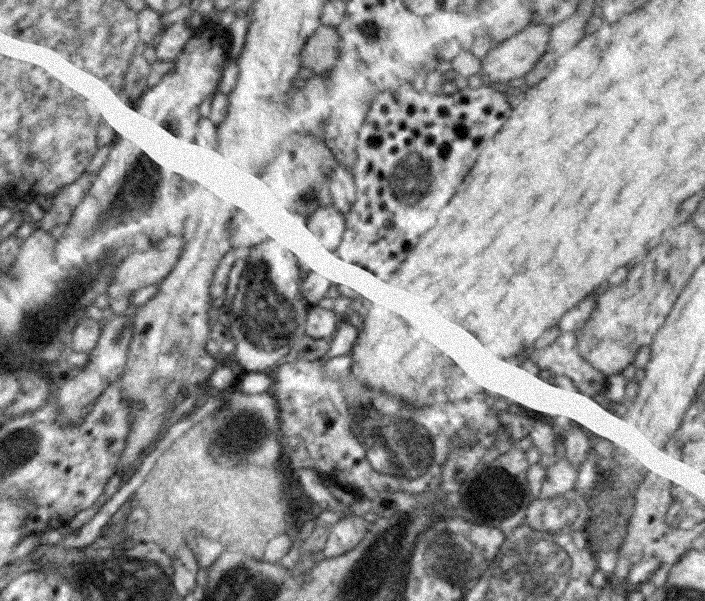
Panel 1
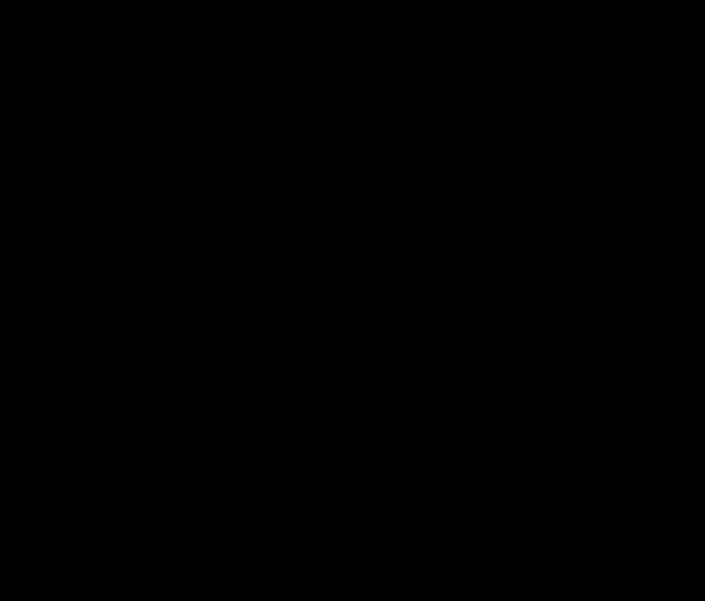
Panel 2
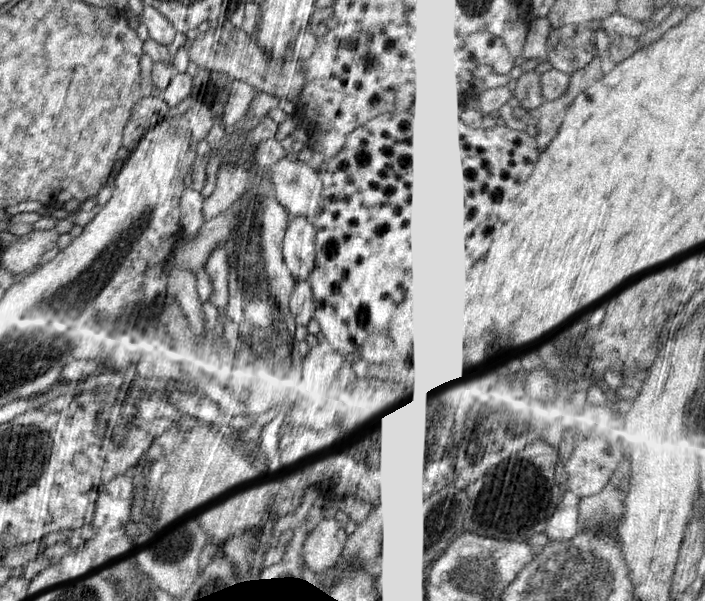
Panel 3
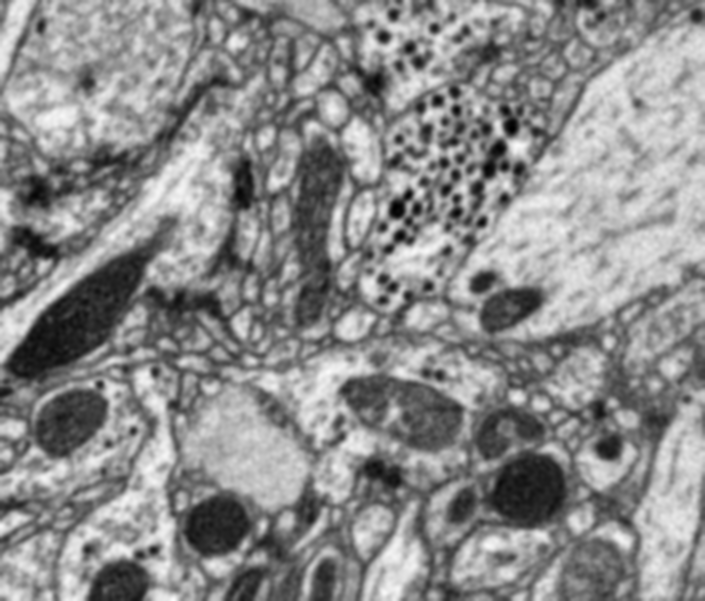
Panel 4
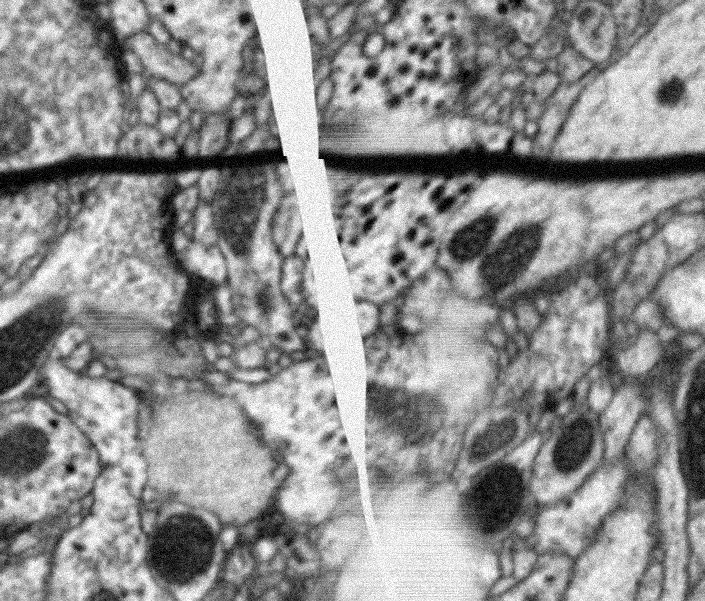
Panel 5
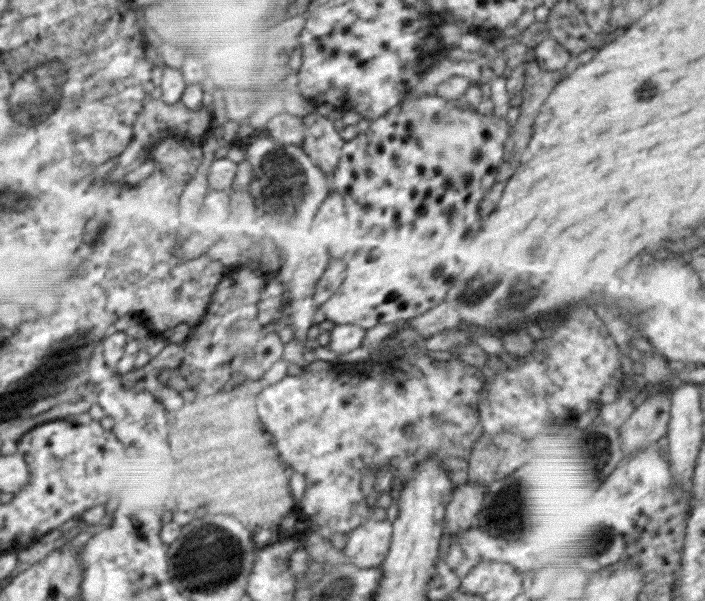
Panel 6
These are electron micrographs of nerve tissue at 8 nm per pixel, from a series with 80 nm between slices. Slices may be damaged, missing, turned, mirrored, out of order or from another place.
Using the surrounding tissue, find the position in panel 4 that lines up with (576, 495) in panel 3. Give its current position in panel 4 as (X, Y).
(594, 489)

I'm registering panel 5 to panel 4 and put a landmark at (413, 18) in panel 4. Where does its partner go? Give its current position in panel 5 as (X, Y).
(404, 53)

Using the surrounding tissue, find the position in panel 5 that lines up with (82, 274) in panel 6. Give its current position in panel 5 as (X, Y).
(52, 268)

